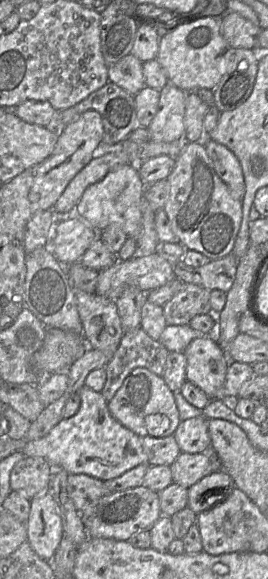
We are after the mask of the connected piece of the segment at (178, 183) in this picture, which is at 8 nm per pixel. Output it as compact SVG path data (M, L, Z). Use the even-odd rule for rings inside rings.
M203 141L186 143L175 157L174 167L166 180L169 194L163 209L180 243L210 260L232 254L242 222L242 203L231 195L215 172Z

